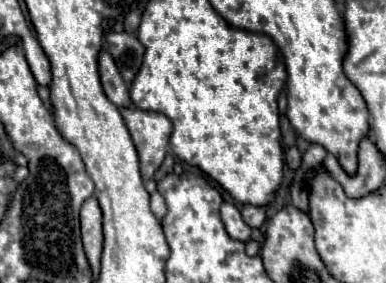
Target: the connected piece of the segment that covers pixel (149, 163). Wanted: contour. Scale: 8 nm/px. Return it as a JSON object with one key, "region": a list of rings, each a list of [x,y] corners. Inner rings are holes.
{"region":[[[135,107],[121,109],[121,115],[123,115],[125,125],[131,133],[131,139],[137,147],[139,161],[141,161],[141,175],[145,181],[153,179],[155,171],[161,167],[161,163],[167,155],[173,125],[161,113],[141,111]]]}

